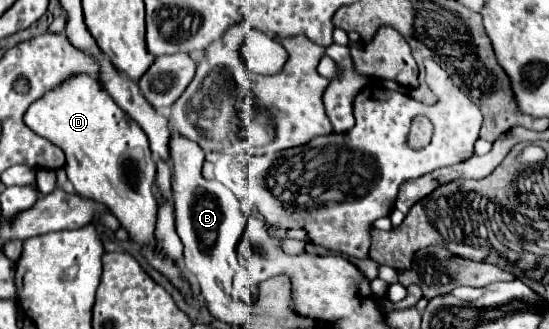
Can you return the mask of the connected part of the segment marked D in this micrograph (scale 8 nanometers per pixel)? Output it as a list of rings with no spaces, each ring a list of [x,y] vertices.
[[[73,74],[35,100],[23,120],[35,134],[47,138],[65,152],[65,172],[75,192],[83,198],[105,204],[105,208],[127,230],[129,240],[139,246],[143,258],[167,276],[191,306],[205,306],[201,296],[193,292],[185,268],[177,260],[167,258],[157,246],[157,200],[151,192],[155,182],[155,162],[151,158],[147,136],[141,126],[113,102],[101,84],[89,74]]]

